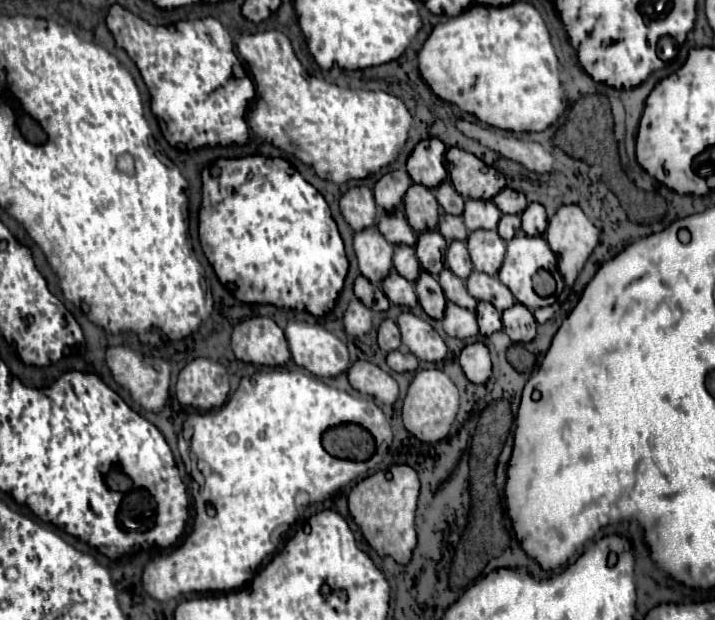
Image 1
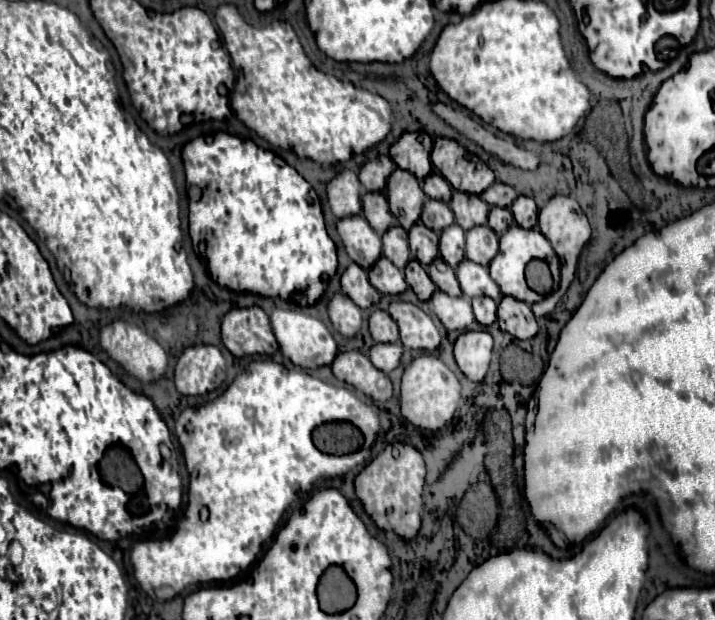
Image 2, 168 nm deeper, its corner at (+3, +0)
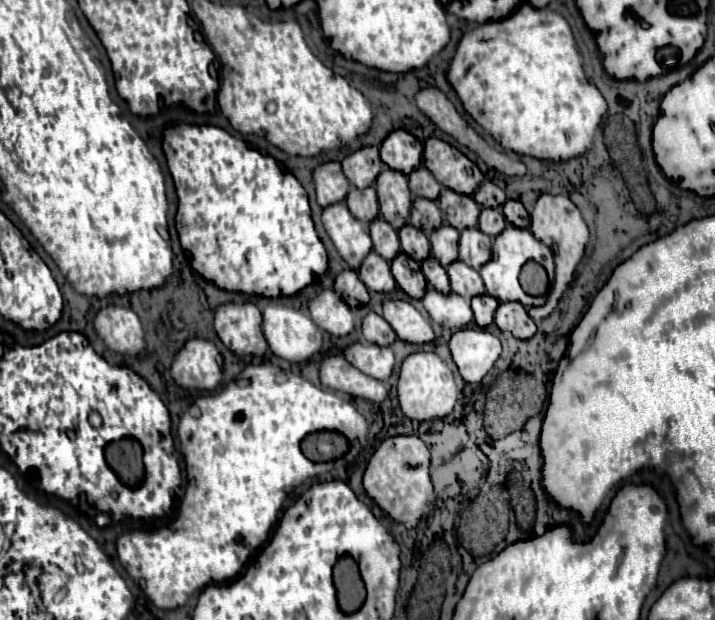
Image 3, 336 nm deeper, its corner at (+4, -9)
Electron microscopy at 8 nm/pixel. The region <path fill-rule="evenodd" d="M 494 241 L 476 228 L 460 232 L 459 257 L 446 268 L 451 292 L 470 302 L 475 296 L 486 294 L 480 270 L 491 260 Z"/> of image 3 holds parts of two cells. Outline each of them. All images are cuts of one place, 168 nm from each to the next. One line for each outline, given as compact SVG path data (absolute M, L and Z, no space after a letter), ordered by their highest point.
M467 228L460 232L458 260L480 271L491 260L494 241L476 228Z
M457 259L456 262L451 263L451 266L446 268L446 271L450 281L451 292L459 294L467 302L470 302L475 296L486 294L480 271L471 268L465 262Z

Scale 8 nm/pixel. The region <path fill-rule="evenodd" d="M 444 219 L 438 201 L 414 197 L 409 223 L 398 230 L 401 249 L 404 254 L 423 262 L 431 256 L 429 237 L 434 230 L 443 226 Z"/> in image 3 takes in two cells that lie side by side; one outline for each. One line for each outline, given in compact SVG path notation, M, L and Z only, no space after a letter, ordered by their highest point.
M414 197L408 224L415 226L430 237L434 230L443 226L443 223L443 213L439 209L438 201L433 202L433 200Z
M405 224L398 230L398 236L401 242L400 251L414 258L415 262L421 263L431 256L429 237L415 226Z

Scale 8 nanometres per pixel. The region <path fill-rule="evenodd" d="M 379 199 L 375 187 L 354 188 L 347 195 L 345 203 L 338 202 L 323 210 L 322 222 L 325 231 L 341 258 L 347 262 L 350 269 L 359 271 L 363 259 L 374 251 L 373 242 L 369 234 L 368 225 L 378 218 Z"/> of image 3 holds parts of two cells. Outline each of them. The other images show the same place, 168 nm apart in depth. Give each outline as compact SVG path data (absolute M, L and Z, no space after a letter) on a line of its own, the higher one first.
M352 187L345 203L351 214L365 224L371 224L380 215L379 199L375 187L362 189Z
M343 202L325 208L322 222L341 258L350 269L359 271L363 259L374 251L368 224L355 218Z

